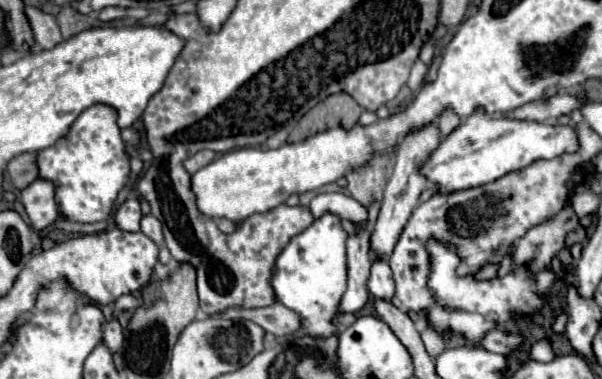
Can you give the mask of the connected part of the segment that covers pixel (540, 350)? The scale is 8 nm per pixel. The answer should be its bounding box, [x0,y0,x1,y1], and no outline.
[528,338,556,362]

